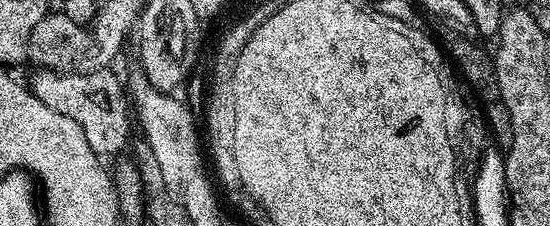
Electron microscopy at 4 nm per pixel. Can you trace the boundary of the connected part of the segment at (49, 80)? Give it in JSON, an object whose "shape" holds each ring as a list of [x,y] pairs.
{"shape":[[[44,69],[34,70],[31,90],[43,105],[55,109],[55,113],[63,113],[63,117],[71,117],[79,129],[83,129],[83,137],[87,137],[87,145],[93,152],[102,157],[113,155],[116,151],[126,150],[130,142],[129,119],[131,123],[131,103],[127,98],[126,88],[112,75],[112,70],[92,71],[89,75],[62,75]]]}

